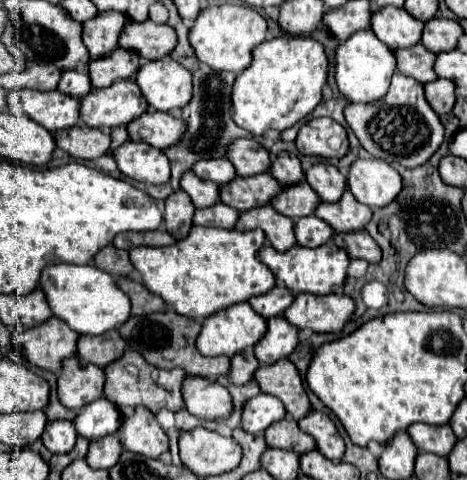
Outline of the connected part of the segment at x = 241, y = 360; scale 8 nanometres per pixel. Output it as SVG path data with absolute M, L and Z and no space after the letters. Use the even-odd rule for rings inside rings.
M245 349L237 355L233 355L231 359L231 369L229 369L229 377L235 385L245 385L247 381L253 379L253 371L259 367L257 357L253 355L253 349Z

